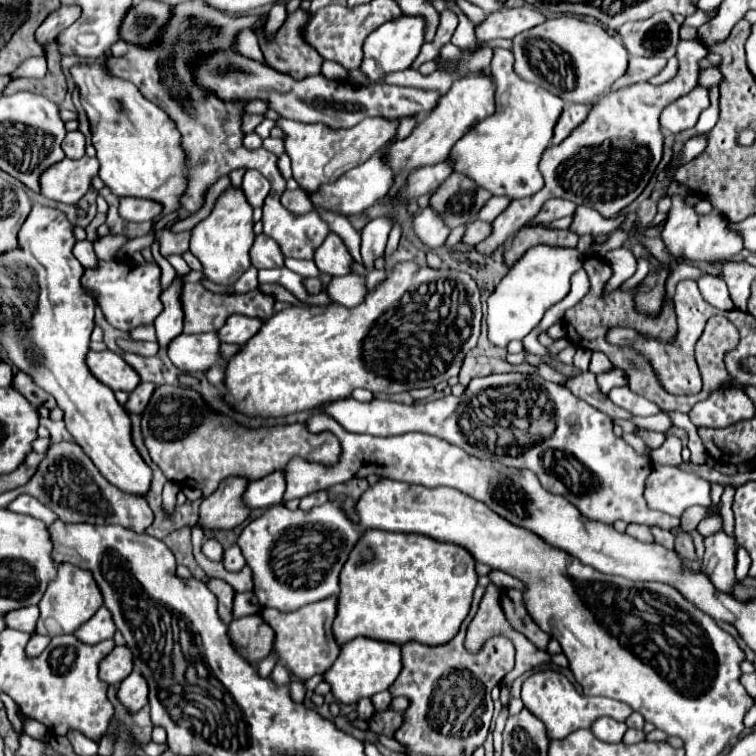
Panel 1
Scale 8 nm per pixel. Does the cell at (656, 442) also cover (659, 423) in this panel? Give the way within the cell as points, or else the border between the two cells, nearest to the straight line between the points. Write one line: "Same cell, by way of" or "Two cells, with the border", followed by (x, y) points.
Two cells, with the border (638, 428), (645, 428), (646, 430), (651, 430), (654, 432), (665, 433)

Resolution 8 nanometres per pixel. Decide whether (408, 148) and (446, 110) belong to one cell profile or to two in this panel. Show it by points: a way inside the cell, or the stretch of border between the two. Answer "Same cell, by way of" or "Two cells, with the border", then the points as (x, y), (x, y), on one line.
Same cell, by way of (424, 131)

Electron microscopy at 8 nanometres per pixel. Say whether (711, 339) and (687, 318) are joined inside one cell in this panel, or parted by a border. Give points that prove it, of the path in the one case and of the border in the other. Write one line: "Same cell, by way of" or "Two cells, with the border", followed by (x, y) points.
Two cells, with the border (685, 396), (696, 395), (702, 391), (703, 380), (697, 360), (695, 359), (695, 345), (701, 338), (707, 321), (712, 316), (722, 314)

